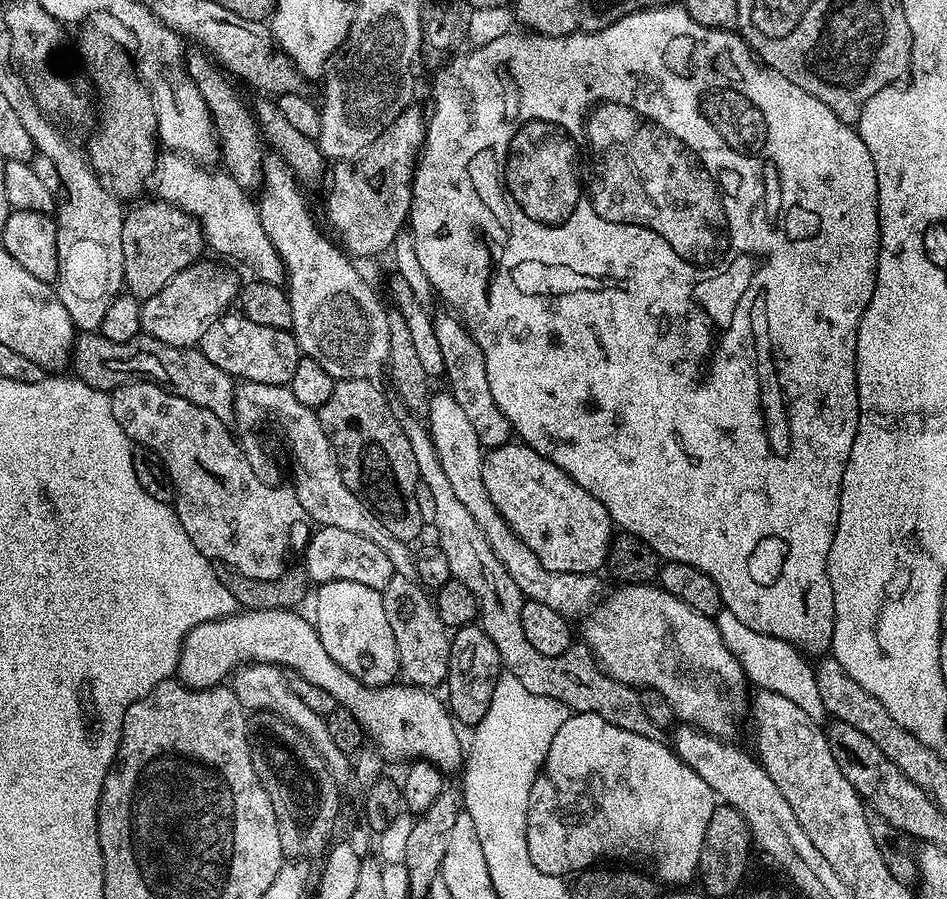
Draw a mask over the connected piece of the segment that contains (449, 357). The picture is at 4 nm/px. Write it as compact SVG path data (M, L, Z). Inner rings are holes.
M437 315L434 320L435 333L438 334L438 346L442 346L444 376L446 381L448 380L447 391L452 393L454 402L462 406L466 419L474 425L474 434L478 434L481 448L491 450L509 443L514 429L506 418L506 414L498 410L494 402L494 394L490 394L490 382L486 378L486 362L482 350L459 319L455 315L447 315L440 317Z

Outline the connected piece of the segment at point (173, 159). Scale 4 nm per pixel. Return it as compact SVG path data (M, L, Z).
M161 155L154 177L155 194L163 203L188 212L198 221L209 249L245 260L252 267L252 276L267 284L283 285L286 280L284 260L278 254L274 242L266 234L260 221L260 209L255 199L251 200L244 191L245 185L229 176L227 171L211 172L211 167L189 159L185 155Z

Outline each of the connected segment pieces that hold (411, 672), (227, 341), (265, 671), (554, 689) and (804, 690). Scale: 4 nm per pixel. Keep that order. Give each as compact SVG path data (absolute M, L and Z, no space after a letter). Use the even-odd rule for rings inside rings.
M394 574L381 591L381 598L397 648L399 675L417 688L439 689L448 678L452 637L442 618L438 618L433 597L415 579Z
M236 310L217 317L202 335L198 347L210 362L214 362L214 366L226 370L226 374L237 381L250 384L291 385L294 370L298 370L302 358L296 337L289 329L258 326L258 322L250 322L248 316Z
M250 664L239 669L231 677L230 687L232 693L236 695L237 702L249 713L272 712L275 716L282 717L286 723L293 724L303 736L308 738L312 748L318 750L318 754L324 759L330 774L337 782L344 782L344 779L350 776L350 756L334 746L325 717L314 714L314 710L310 710L310 706L306 706L306 702L302 702L302 698L298 698L294 690L290 690L285 669L274 664Z
M407 410L397 411L396 421L402 426L406 438L410 438L410 450L414 450L414 462L418 462L420 482L428 487L434 497L434 522L431 527L436 531L435 543L446 554L451 579L462 582L462 586L466 586L466 590L470 590L476 600L478 623L498 649L503 671L514 674L514 678L518 678L518 682L522 682L530 694L562 702L569 713L598 714L598 718L606 718L606 722L622 730L630 730L630 734L642 734L642 738L660 740L662 729L650 722L650 717L642 707L640 692L628 684L619 684L607 675L587 647L573 646L566 656L543 656L534 650L534 646L530 646L530 642L526 642L526 634L522 634L524 596L518 586L514 586L514 578L510 578L506 566L502 566L494 550L490 550L490 542L486 542L486 534L482 534L478 522L474 522L466 506L458 502L446 478L446 470L442 470L442 462L438 462L438 450L434 450L427 423Z
M726 610L719 612L714 619L722 634L722 642L726 642L726 646L738 658L747 679L757 689L782 694L782 698L794 702L794 706L798 706L798 710L803 710L806 718L813 720L816 725L825 723L826 713L822 706L822 694L818 694L816 670L805 653L794 645L787 644L785 640L758 634L758 630L750 630L750 626L738 622L738 618L734 618L734 614Z

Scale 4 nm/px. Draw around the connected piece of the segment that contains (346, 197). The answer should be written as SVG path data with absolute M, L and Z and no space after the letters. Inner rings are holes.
M416 107L406 108L376 139L374 147L359 159L362 168L346 178L346 186L344 172L331 175L326 218L339 243L353 257L370 258L389 251L395 245L397 234L407 225L412 208L412 180L427 132L424 113Z

